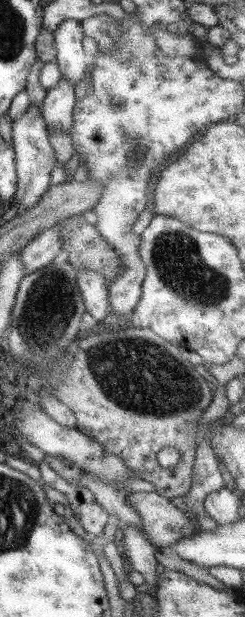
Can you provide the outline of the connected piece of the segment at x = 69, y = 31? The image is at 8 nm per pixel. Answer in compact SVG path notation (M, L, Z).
M72 18L62 20L52 36L58 71L74 87L83 79L86 64L86 56L80 43L83 37L82 23Z

